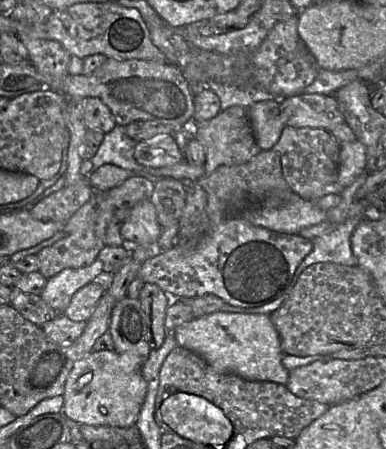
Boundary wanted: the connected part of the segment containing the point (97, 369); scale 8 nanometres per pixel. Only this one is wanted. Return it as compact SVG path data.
M115 350L92 351L76 361L64 389L63 413L78 424L130 427L135 425L147 393L142 365L134 355Z

